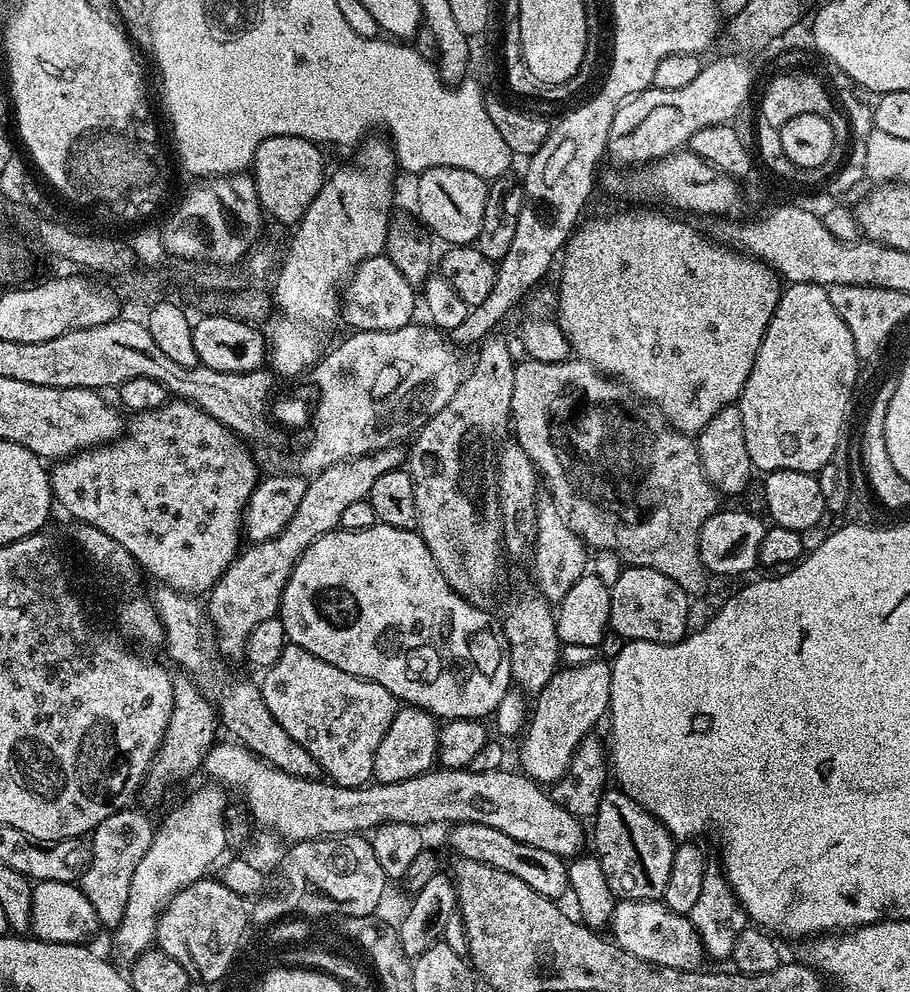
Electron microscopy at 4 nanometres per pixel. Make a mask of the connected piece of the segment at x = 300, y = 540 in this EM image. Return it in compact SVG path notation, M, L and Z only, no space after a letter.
M393 446L353 460L343 460L317 472L308 480L306 495L298 505L298 510L294 510L294 518L286 522L283 530L272 540L249 543L237 555L236 561L224 571L222 578L206 596L206 609L215 633L215 645L223 657L243 657L250 630L254 630L258 622L266 622L266 618L279 613L284 587L298 558L302 558L305 550L318 538L340 528L342 510L354 502L366 500L370 486L374 486L374 478L382 478L382 474L401 467L405 460L405 449Z

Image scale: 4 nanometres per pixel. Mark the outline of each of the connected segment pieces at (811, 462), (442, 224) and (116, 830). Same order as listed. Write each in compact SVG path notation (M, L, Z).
M788 284L780 293L780 301L770 318L770 326L766 326L766 334L762 338L762 346L758 346L758 354L754 358L754 366L750 370L750 378L746 378L744 389L740 392L738 407L742 414L742 434L746 434L746 454L750 454L753 469L767 474L774 470L798 470L799 472L819 473L822 466L831 456L837 455L840 435L844 432L844 411L852 400L852 387L856 384L856 375L860 372L862 361L854 350L854 338L850 338L850 326L842 322L842 314L834 310L834 302L830 302L827 287L822 284Z
M438 166L419 173L416 180L416 208L420 211L420 220L445 245L472 244L478 238L478 230L482 230L482 214L486 214L486 202L490 198L489 181L470 170Z
M129 806L110 814L106 822L90 833L92 860L80 875L78 887L84 891L86 898L90 898L90 906L94 906L94 914L98 914L101 929L114 930L122 922L122 914L126 914L126 901L130 898L134 870L138 862L142 862L142 854L150 850L153 831L154 820L146 813L139 812L135 806Z

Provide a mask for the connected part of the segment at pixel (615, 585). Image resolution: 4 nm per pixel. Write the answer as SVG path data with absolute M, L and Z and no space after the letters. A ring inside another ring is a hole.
M631 566L623 569L616 576L616 581L611 581L610 587L610 616L608 627L612 632L616 631L621 641L641 640L642 642L658 642L659 644L676 644L683 640L690 631L688 625L688 593L674 582L674 578L666 578L666 574L658 574L658 570L649 568L633 568Z

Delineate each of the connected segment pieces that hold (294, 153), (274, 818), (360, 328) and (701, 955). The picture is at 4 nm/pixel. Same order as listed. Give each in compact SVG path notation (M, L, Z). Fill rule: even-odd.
M275 135L274 138L266 138L262 141L252 159L250 175L256 184L256 193L265 217L273 216L278 223L289 224L289 226L300 223L304 211L310 206L310 202L318 194L318 190L326 179L324 156L320 151L322 148L319 143L292 135Z
M217 742L212 745L208 757L204 759L203 771L208 771L212 775L209 777L214 778L215 783L221 788L244 800L248 804L251 819L261 829L275 834L284 842L346 836L352 833L368 834L390 822L406 822L417 826L481 824L494 826L494 830L502 830L502 834L510 834L510 838L518 838L518 842L526 842L526 846L538 846L538 850L550 850L550 854L558 854L565 858L581 855L585 851L586 828L585 825L584 828L580 825L583 824L581 817L570 814L570 810L566 810L557 800L553 800L541 785L519 771L473 772L469 767L440 766L431 772L424 772L421 776L406 778L402 782L369 782L363 788L344 788L324 778L307 780L304 777L292 777L268 764L260 756L256 756L243 744L229 743Z
M386 254L363 260L342 289L343 323L348 323L349 329L358 332L398 330L413 323L415 316L412 315L415 314L416 308L418 312L417 291Z
M620 900L608 923L613 943L635 957L642 958L653 965L673 968L683 972L694 972L706 960L706 953L691 919L682 913L675 913L663 901Z

